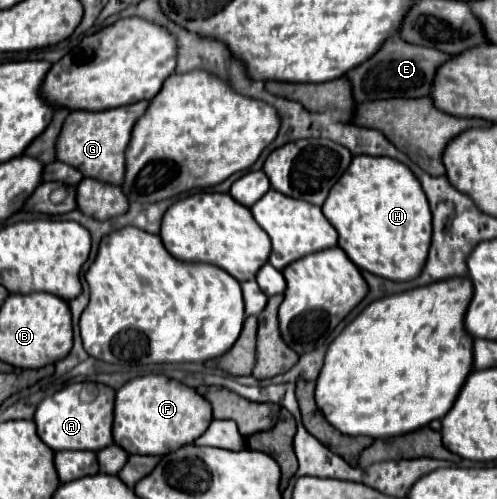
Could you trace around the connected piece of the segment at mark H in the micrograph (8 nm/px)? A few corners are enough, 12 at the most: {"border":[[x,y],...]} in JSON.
{"border":[[354,156],[322,212],[362,270],[404,282],[428,258],[416,176]]}

